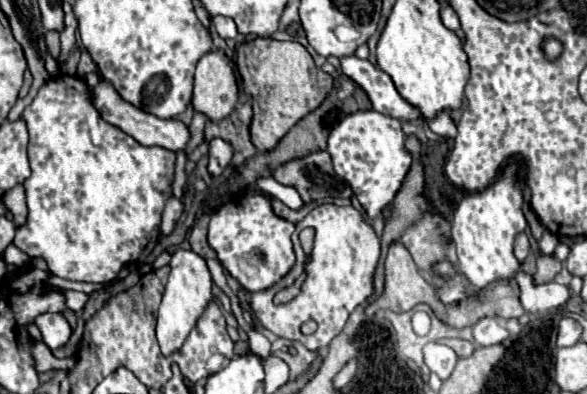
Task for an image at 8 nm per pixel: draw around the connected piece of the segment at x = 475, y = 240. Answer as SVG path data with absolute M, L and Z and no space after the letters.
M506 164L498 182L482 192L466 196L454 210L452 240L458 250L460 270L476 288L484 288L494 280L512 278L520 266L512 254L512 244L516 234L526 228L526 218L522 214L522 194L516 176L518 164Z

